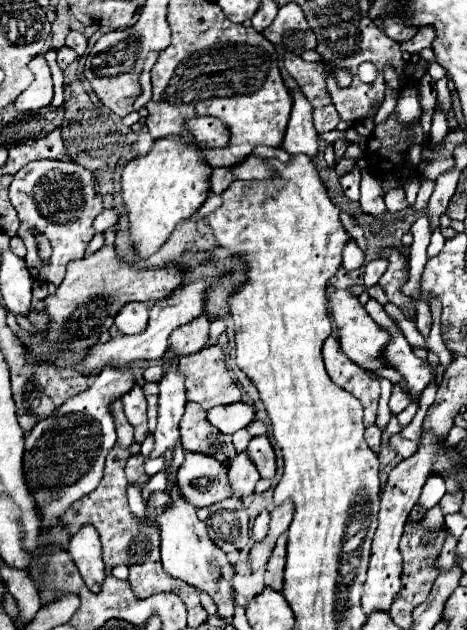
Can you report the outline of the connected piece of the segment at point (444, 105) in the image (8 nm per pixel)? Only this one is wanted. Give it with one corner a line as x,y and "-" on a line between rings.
441,78
439,82
437,82
437,104
439,104
439,110
441,112
445,112
447,114
447,110
451,108
451,94
449,94
449,90
447,90
447,80
449,78

